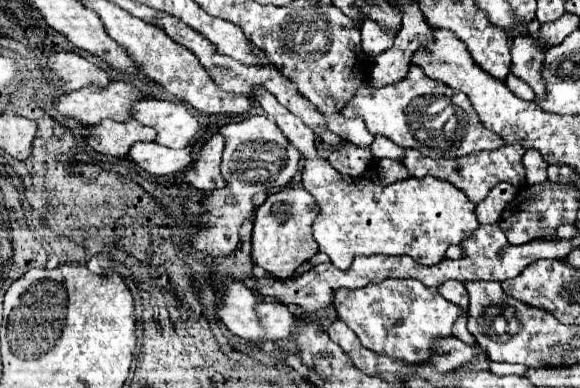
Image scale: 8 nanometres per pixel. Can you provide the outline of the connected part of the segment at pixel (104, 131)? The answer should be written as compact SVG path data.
M104 120L102 124L90 128L86 142L98 154L122 158L128 154L130 144L152 142L154 138L156 138L154 128L142 126L136 120L126 120L126 122Z

